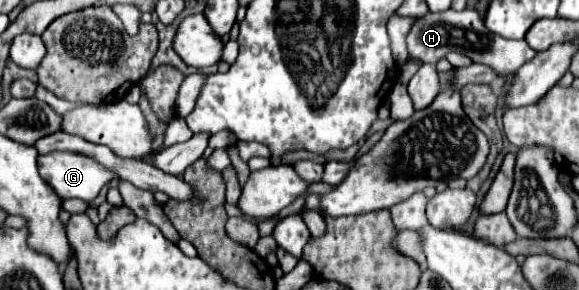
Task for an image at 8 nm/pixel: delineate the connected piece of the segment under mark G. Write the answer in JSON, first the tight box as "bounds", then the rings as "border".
{"bounds":[39,153,115,205],"border":[[[59,153],[39,155],[39,173],[61,199],[81,199],[87,205],[99,195],[105,183],[109,183],[115,175],[109,175],[99,163],[93,159],[85,159],[83,155]]]}

